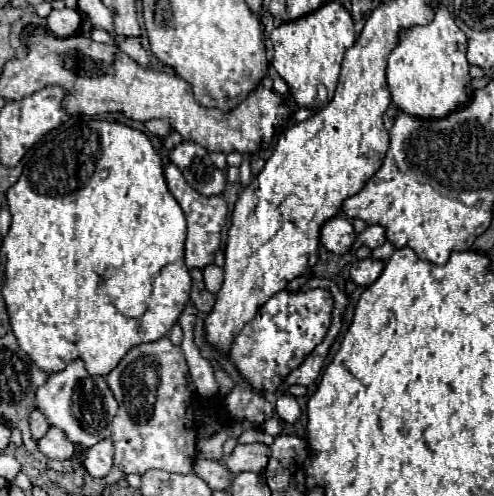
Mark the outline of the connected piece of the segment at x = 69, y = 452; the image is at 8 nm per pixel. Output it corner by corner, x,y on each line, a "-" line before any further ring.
52,426
46,432
46,436
38,440
38,448
50,460
66,460
66,458
72,458
76,452
76,444
70,442
70,438
66,438
64,430
58,430
56,426

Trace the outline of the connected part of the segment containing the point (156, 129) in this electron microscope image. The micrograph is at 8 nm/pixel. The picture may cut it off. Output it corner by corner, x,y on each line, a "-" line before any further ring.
150,120
150,122
146,122
146,128
152,132
152,134
158,134
158,136
168,136
168,134
172,134
172,128
170,128
170,124
166,122
166,120

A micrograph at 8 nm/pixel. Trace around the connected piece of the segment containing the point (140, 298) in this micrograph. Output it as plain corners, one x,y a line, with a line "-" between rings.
74,116
66,120
60,128
52,130
40,144
36,144
28,162
24,164
20,180
6,192
6,200
12,212
12,226
2,242
2,252
6,254
6,282
2,294
18,344
36,362
38,368
46,372
60,372
72,358
82,358
86,362
86,370
92,376
108,376
130,348
144,342
160,340
178,322
182,310
190,300
192,288
192,280
184,264
186,220
182,208
168,190
162,160
144,132
116,120
88,120

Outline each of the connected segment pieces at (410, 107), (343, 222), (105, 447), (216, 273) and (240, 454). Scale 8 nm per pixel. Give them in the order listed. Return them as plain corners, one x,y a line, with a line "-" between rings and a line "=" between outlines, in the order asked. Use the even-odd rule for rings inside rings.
444,4
436,6
434,20
426,26
412,26
398,32
398,46
388,56
388,86
392,92
392,102
404,110
406,114
420,116
420,118
442,118
448,112
464,106
468,100
466,86
470,82
470,64
466,60
466,36
456,26
454,18
450,16
=
334,216
332,220
328,220
320,234
320,242
334,254
346,254
352,248
354,240
356,232
350,220
344,216
=
104,438
102,442
86,450
84,468
88,470
90,476
104,478
112,468
112,460
114,460
114,444
110,438
=
210,264
210,266
206,266
202,272
204,272
206,288
208,288
212,294
216,294
216,292
220,290
220,286
222,286
222,268
216,266
216,264
=
238,444
228,456
226,466
232,474
262,472
270,460
270,448
266,444

